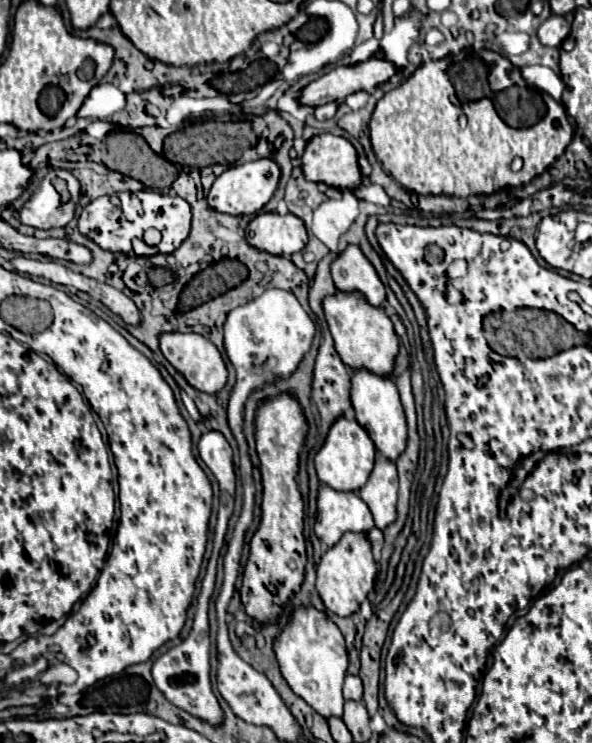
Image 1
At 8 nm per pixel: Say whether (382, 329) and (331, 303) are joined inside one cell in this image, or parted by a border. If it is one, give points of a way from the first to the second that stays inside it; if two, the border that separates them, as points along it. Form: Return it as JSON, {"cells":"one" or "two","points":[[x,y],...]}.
{"cells":"one","points":[[362,320]]}

